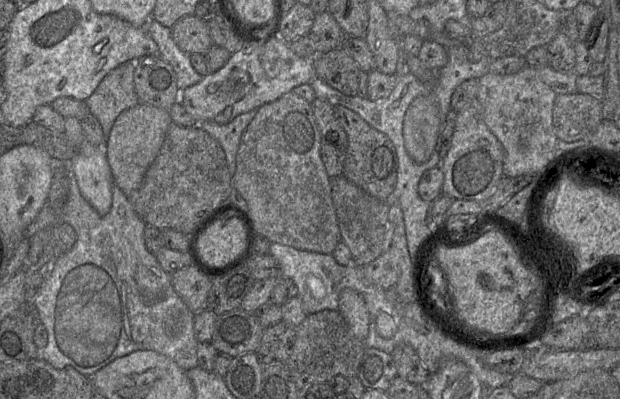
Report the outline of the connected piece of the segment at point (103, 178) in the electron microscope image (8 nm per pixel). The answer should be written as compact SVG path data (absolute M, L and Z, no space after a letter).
M74 117L65 119L65 134L77 147L77 154L70 161L70 165L80 192L104 216L112 206L114 185L106 147L92 145L85 137L80 121Z

